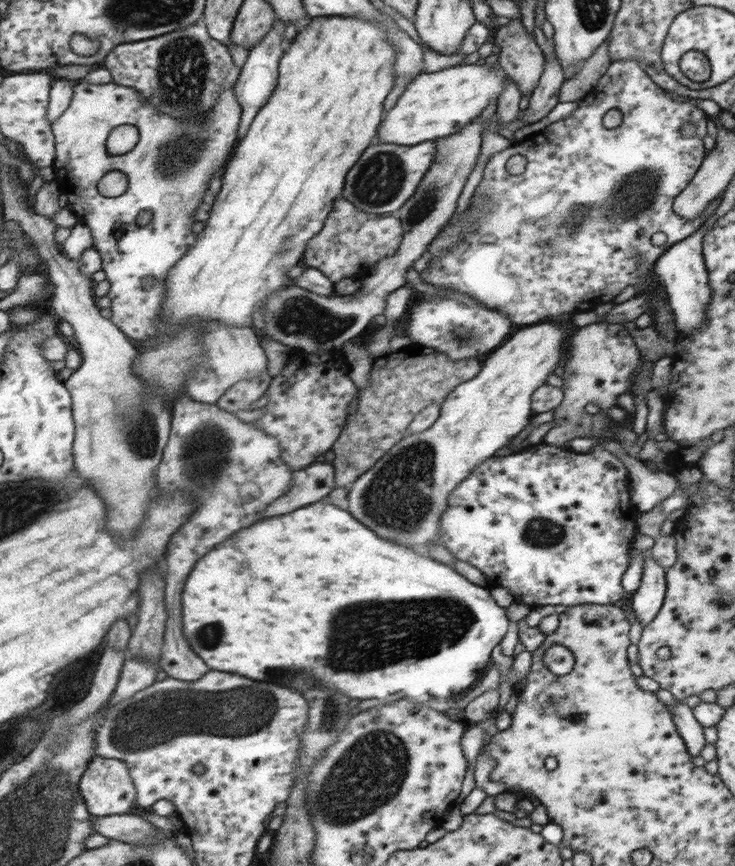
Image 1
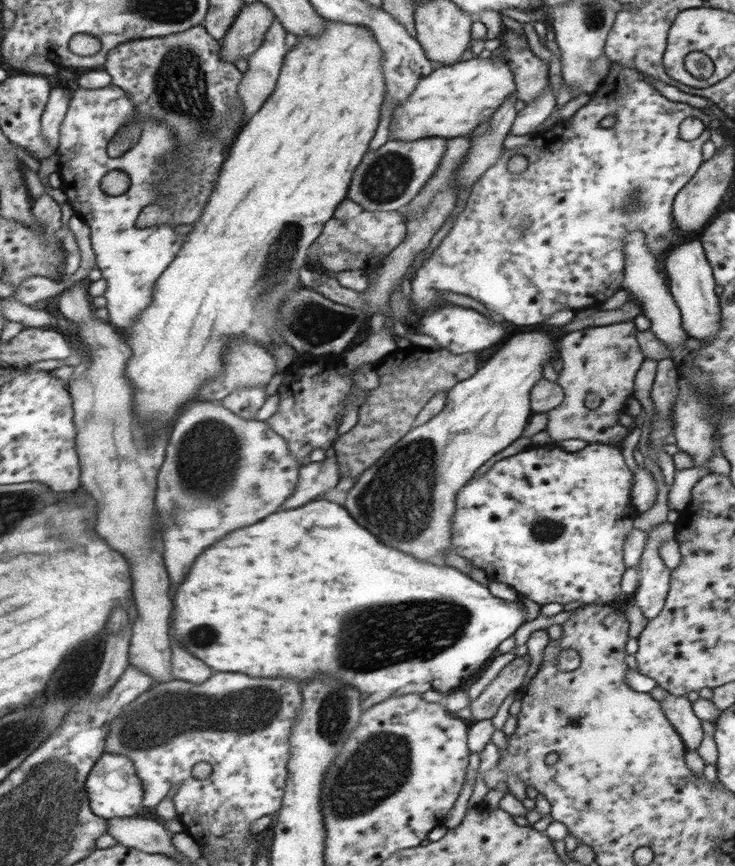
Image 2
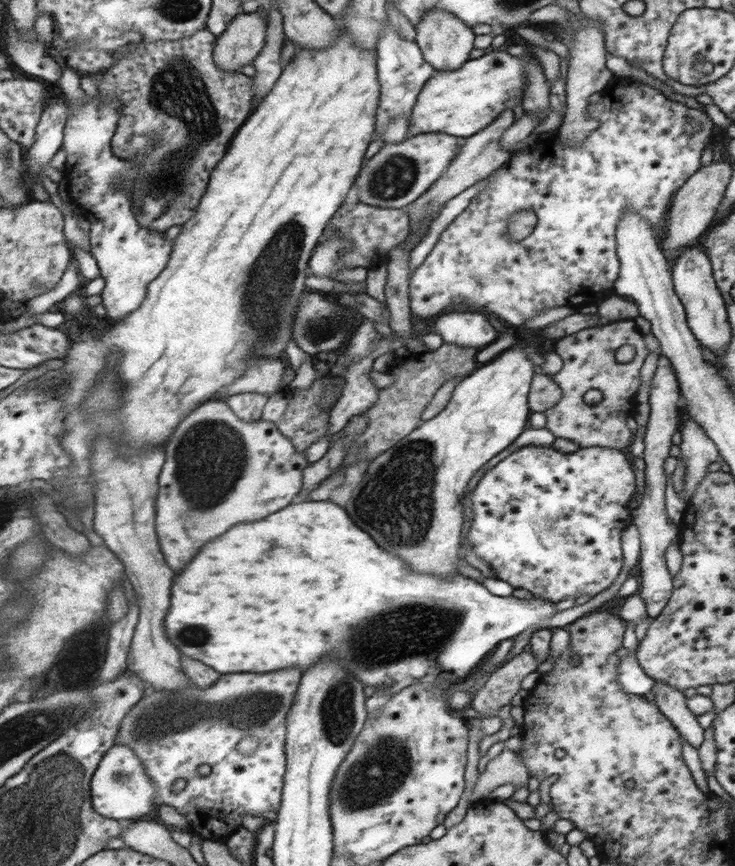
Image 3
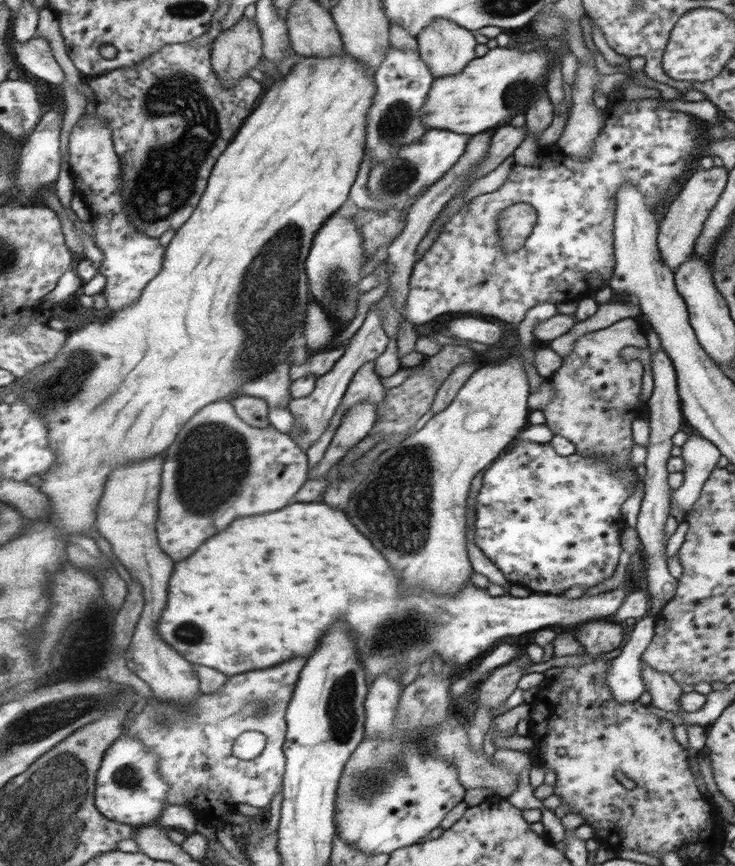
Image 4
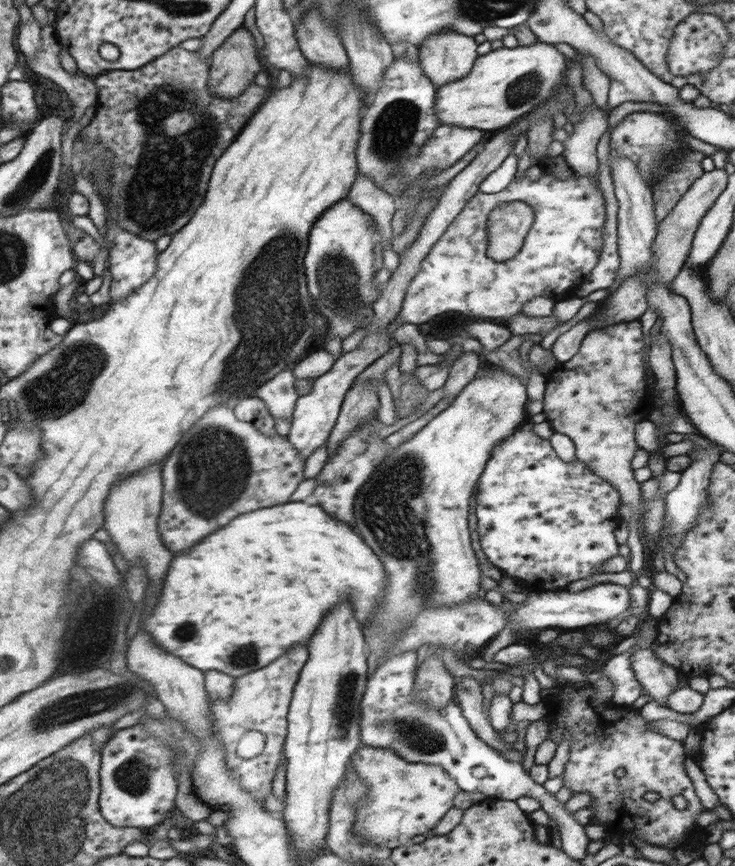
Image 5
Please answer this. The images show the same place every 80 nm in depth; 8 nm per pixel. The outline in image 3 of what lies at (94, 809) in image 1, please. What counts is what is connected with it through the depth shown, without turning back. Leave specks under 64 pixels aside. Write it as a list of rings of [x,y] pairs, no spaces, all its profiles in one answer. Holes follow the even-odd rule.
[[[118,743],[107,752],[96,771],[92,788],[96,811],[108,819],[124,823],[136,822],[146,816],[154,816],[156,812],[157,784],[147,773],[140,755],[127,744]]]

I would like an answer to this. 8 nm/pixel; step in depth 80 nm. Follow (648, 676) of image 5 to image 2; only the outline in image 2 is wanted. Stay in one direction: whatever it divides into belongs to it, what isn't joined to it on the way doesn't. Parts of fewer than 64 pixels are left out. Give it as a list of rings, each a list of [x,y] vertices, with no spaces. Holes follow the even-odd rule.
[[[671,694],[661,704],[668,720],[679,729],[679,735],[687,741],[689,750],[697,751],[703,741],[701,720],[694,714],[693,704],[687,696],[676,696]]]

